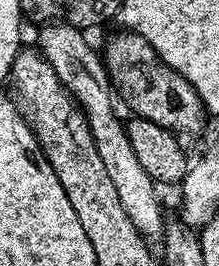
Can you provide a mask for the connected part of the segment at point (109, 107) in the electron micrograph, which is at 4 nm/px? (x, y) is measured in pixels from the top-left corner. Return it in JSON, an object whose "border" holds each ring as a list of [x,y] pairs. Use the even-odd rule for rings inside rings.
{"border":[[[46,23],[39,29],[42,30],[38,33],[36,48],[44,59],[48,59],[48,63],[52,63],[52,71],[56,71],[60,83],[64,83],[64,87],[74,96],[74,100],[85,113],[92,131],[92,139],[96,143],[96,151],[100,151],[100,160],[103,161],[104,168],[107,169],[108,175],[112,178],[112,183],[116,186],[116,195],[120,195],[120,203],[124,203],[124,211],[128,211],[128,217],[132,219],[136,231],[140,231],[140,235],[145,237],[147,242],[161,242],[164,237],[164,216],[162,217],[162,205],[158,202],[160,189],[150,178],[148,171],[144,171],[144,167],[140,167],[140,162],[136,160],[136,153],[132,151],[132,143],[128,143],[123,118],[120,119],[114,114],[116,97],[112,92],[103,58],[99,54],[98,57],[94,54],[93,47],[86,42],[87,34],[83,30],[74,29],[70,25],[61,23]]]}

